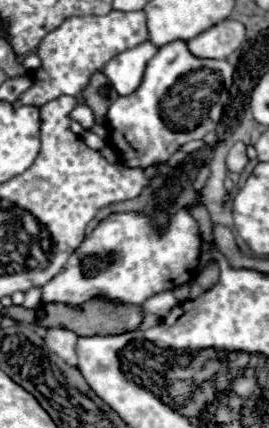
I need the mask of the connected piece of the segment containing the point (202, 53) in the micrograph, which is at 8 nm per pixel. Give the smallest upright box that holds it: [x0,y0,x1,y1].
[187,20,245,60]

